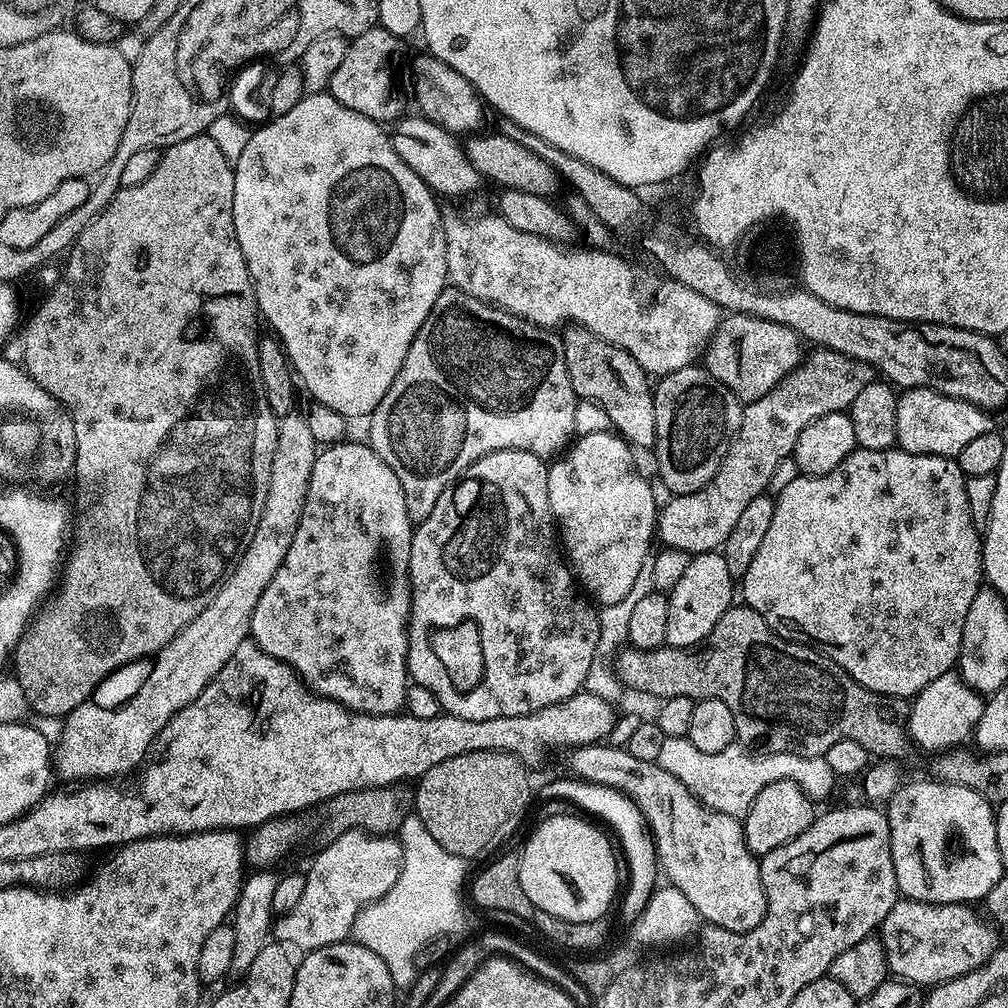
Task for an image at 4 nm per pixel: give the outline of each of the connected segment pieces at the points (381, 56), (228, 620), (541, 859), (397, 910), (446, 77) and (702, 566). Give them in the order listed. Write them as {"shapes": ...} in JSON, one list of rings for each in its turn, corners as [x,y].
{"shapes":[[[[379,26],[355,37],[346,50],[346,58],[342,58],[338,70],[334,70],[334,78],[330,78],[327,91],[335,100],[342,102],[342,106],[350,106],[350,110],[358,110],[358,114],[366,114],[366,118],[381,122],[399,121],[406,112],[404,92],[400,88],[392,88],[392,67],[402,63],[404,56],[396,52],[396,44],[398,37]]],[[[289,410],[285,416],[279,417],[276,429],[278,442],[274,446],[274,462],[270,466],[270,490],[266,490],[266,506],[262,506],[262,518],[258,518],[258,530],[254,530],[254,538],[250,538],[250,546],[240,555],[232,572],[224,580],[224,585],[214,594],[214,598],[175,636],[151,661],[152,669],[144,680],[144,685],[125,702],[121,708],[103,708],[100,704],[89,702],[79,704],[73,712],[63,717],[64,729],[60,732],[60,741],[54,744],[54,772],[64,780],[82,780],[78,782],[100,782],[104,776],[124,776],[139,769],[145,763],[144,755],[153,751],[160,732],[185,708],[230,662],[230,654],[238,650],[240,643],[249,639],[252,630],[254,606],[258,606],[258,598],[262,598],[262,590],[270,586],[270,578],[278,574],[278,566],[282,566],[282,558],[286,558],[286,550],[290,550],[290,542],[294,542],[294,530],[298,530],[298,522],[302,518],[302,506],[306,506],[306,490],[310,490],[310,470],[314,470],[314,462],[318,451],[317,442],[310,432],[310,422],[303,411]]],[[[579,815],[550,816],[539,822],[540,828],[533,830],[532,837],[524,844],[524,853],[518,856],[526,898],[548,918],[590,922],[607,917],[612,899],[614,904],[618,896],[616,883],[622,880],[621,873],[620,876],[616,873],[618,852],[613,841],[608,841],[591,819]]],[[[415,814],[405,815],[398,829],[398,839],[404,851],[398,882],[394,882],[392,889],[380,900],[367,904],[357,914],[351,939],[366,946],[370,954],[378,954],[378,958],[386,962],[386,970],[390,970],[390,978],[397,989],[404,990],[418,976],[414,954],[431,939],[451,937],[464,916],[460,909],[460,891],[466,888],[466,861],[442,850]]],[[[423,55],[417,58],[416,65],[412,68],[412,88],[416,91],[416,104],[420,107],[417,108],[419,115],[425,120],[440,124],[447,132],[453,134],[479,133],[486,105],[478,95],[476,87],[466,82],[466,78],[462,78],[462,74],[454,70],[454,66],[442,62],[434,55]]],[[[723,551],[695,553],[682,578],[678,578],[678,583],[668,593],[670,622],[666,622],[667,647],[692,648],[703,642],[706,634],[718,626],[718,618],[722,618],[722,614],[733,607],[732,584],[734,577],[726,566]]]]}

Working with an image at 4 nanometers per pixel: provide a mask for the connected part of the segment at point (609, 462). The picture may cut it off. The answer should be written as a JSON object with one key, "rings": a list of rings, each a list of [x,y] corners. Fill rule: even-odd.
{"rings":[[[615,433],[586,434],[579,437],[563,455],[553,459],[548,469],[550,510],[556,522],[563,555],[579,587],[600,606],[617,604],[626,598],[626,594],[630,594],[646,554],[653,551],[652,540],[654,544],[658,532],[658,506],[654,502],[654,494],[650,494],[648,480],[640,477],[632,465],[631,451],[633,449],[629,443]]]}

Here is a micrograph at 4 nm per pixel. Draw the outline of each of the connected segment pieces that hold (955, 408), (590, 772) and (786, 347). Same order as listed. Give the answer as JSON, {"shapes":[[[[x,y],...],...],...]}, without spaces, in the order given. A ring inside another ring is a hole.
{"shapes":[[[[909,388],[897,395],[898,434],[896,444],[903,452],[955,458],[978,434],[990,430],[989,413],[965,400],[955,400],[929,388]]],[[[607,742],[588,744],[584,748],[575,749],[571,756],[573,777],[618,790],[636,803],[644,821],[648,823],[648,831],[656,841],[658,864],[663,875],[664,872],[668,875],[667,883],[682,890],[682,894],[690,898],[690,906],[694,906],[701,921],[735,932],[749,932],[758,926],[758,922],[762,922],[766,914],[766,894],[762,886],[760,862],[749,850],[743,823],[737,817],[707,808],[678,777],[670,774],[670,770],[658,762],[642,762],[634,758],[627,747],[615,748]]],[[[728,314],[721,319],[716,332],[713,333],[702,352],[702,367],[711,376],[718,378],[718,382],[722,382],[722,386],[729,388],[741,402],[757,400],[762,398],[762,394],[774,390],[779,380],[786,374],[790,374],[792,369],[800,363],[802,359],[800,347],[802,347],[800,337],[787,326],[778,326],[778,322],[766,322],[753,316]]]]}

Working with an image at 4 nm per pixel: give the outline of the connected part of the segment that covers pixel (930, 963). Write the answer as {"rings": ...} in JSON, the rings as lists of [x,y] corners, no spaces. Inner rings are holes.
{"rings":[[[897,899],[890,914],[886,914],[883,924],[878,929],[879,938],[886,950],[889,973],[893,977],[907,980],[910,984],[935,986],[982,967],[995,954],[998,947],[997,929],[987,919],[984,921],[972,908],[975,907],[971,903],[927,904],[924,900]]]}

